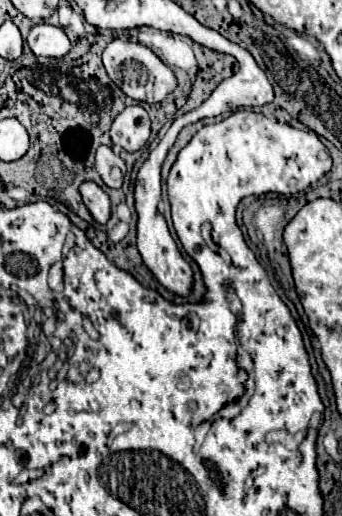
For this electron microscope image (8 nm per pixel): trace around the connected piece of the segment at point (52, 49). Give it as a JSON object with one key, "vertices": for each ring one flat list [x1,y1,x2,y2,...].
{"vertices":[[39,23,29,31,29,49,37,57,63,57,69,53,71,43,61,27]]}

